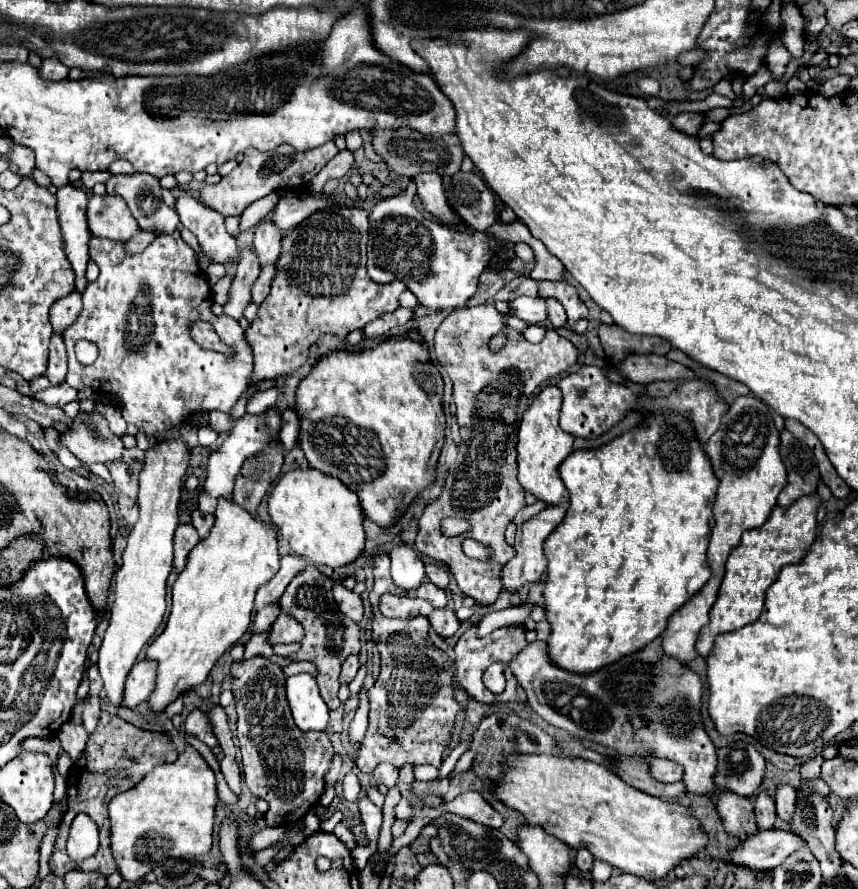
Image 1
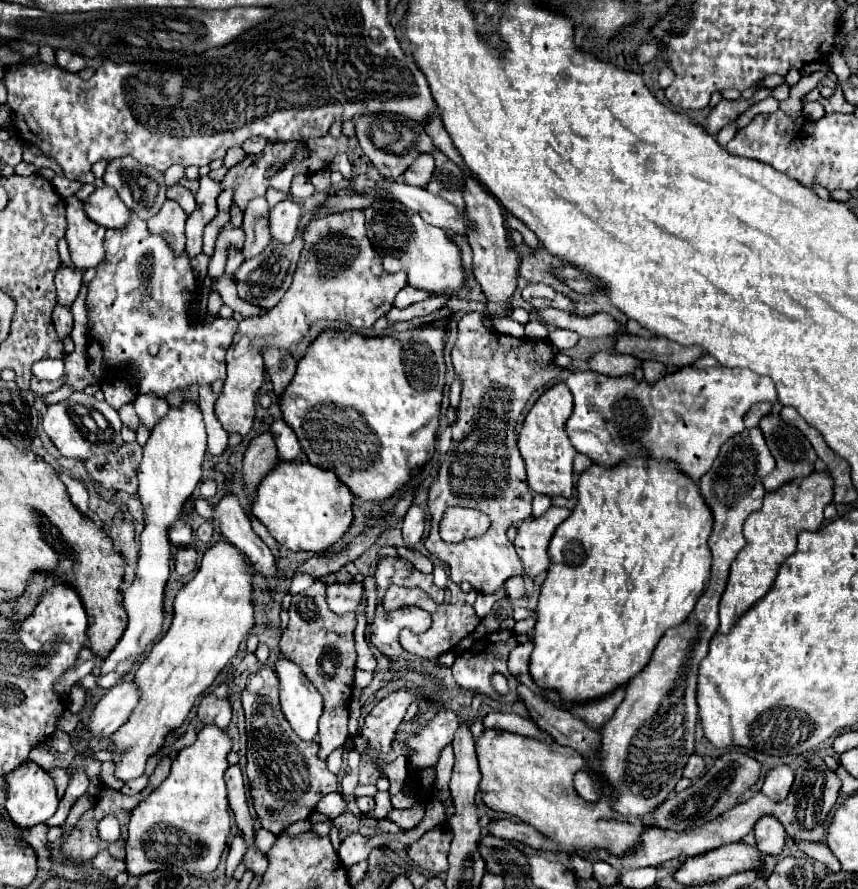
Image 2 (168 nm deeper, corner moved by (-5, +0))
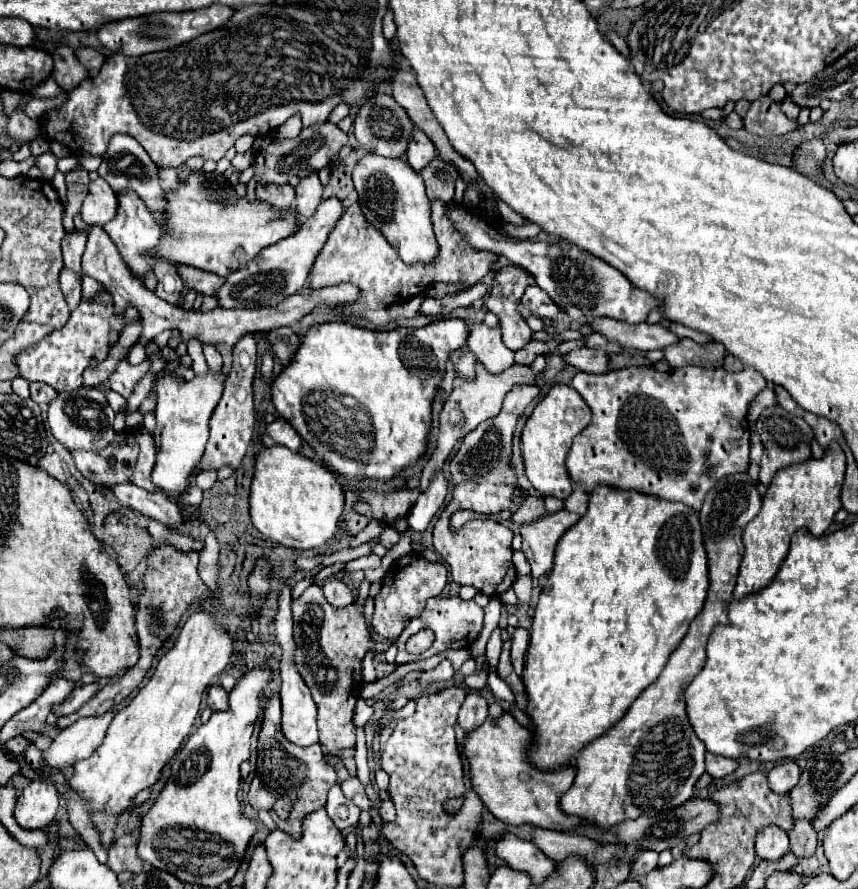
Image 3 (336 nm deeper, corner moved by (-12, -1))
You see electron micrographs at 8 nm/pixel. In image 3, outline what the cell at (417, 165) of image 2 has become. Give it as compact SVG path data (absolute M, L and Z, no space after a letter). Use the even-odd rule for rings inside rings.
M415 129L413 137L409 141L409 149L407 149L407 163L417 173L421 173L435 157L437 157L437 151L431 145L431 139L427 139L427 135L421 129Z

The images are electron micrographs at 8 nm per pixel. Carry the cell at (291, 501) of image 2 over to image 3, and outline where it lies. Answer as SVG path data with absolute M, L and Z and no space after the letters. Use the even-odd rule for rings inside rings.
M275 445L257 455L249 503L251 523L265 537L291 549L315 549L335 537L345 507L345 493L335 473L327 467Z

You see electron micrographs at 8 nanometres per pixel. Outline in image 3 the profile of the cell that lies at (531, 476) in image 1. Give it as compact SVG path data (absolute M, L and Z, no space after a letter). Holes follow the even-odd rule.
M553 385L551 391L533 409L521 435L521 453L525 459L527 477L541 495L567 499L573 493L573 481L565 467L565 459L571 449L573 437L581 433L589 425L589 421L591 409L571 385Z

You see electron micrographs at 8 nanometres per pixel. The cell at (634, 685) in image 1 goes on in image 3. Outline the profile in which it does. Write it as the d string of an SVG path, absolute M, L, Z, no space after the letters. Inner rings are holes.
M517 627L513 633L513 647L511 647L511 663L517 675L523 675L523 667L525 667L525 655L529 649L529 631L523 627Z

